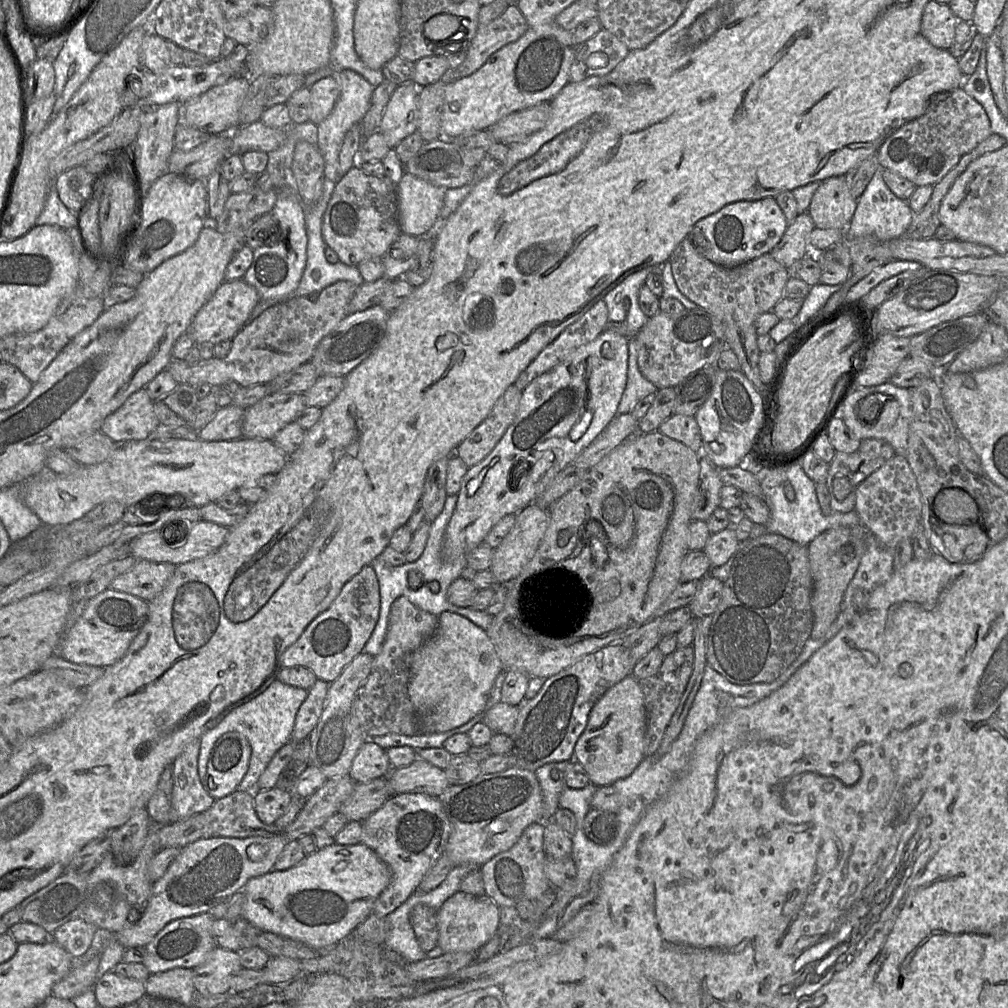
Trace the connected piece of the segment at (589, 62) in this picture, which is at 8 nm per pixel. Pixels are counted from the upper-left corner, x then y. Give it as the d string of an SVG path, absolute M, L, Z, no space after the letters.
M602 28L596 35L576 46L569 82L607 75L624 60L629 51L615 35Z

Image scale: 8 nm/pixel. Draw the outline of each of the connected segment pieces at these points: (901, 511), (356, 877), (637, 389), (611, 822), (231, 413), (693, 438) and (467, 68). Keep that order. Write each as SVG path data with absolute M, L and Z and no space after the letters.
M895 454L866 478L856 489L855 507L860 524L886 546L895 549L905 539L911 539L921 524L921 494L907 459Z
M333 843L307 855L302 862L288 870L272 869L251 878L242 888L246 896L243 917L263 931L298 941L316 950L332 949L372 913L376 899L390 880L389 866L365 844Z
M633 340L628 343L627 380L617 407L617 414L630 413L633 407L645 396L658 389L640 372L637 362L637 349Z
M591 809L584 819L583 832L596 844L609 845L618 833L616 814Z
M229 405L219 408L212 420L197 432L203 441L229 441L242 438L244 409Z
M673 414L659 426L658 431L681 442L693 452L702 453L701 434L693 416Z
M516 3L509 4L500 17L488 24L479 25L467 49L464 62L458 68L449 71L442 80L452 82L472 75L492 54L517 41L527 29L526 19Z

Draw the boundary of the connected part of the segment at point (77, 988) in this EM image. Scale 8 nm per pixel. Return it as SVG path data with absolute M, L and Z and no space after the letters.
M97 953L83 965L74 966L71 971L52 988L52 995L60 999L72 1000L88 990L93 990L97 982L97 970L102 954Z

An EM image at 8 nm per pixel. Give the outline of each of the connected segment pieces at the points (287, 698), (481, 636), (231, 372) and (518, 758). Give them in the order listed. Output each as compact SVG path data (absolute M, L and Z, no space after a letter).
M275 679L261 694L232 710L215 727L206 731L200 738L198 755L198 775L203 787L207 787L207 763L214 743L223 734L235 731L245 736L251 746L249 767L237 790L255 792L260 775L275 753L291 741L296 714L307 695L308 690Z
M444 611L438 616L438 626L432 636L430 636L419 648L417 648L409 657L409 681L408 696L412 702L418 723L423 734L441 733L460 727L470 721L474 716L483 711L489 698L494 681L497 675L504 670L504 666L499 659L495 647L491 642L486 630L474 624L471 620L457 613Z
M338 281L324 288L320 293L280 301L263 311L250 324L243 326L231 339L230 352L224 358L201 360L196 365L189 365L184 360L172 360L164 370L167 370L178 384L187 384L192 387L201 384L220 387L228 381L235 381L241 387L267 384L276 377L310 361L320 341L348 315L347 306L357 287L349 281Z
M621 643L611 644L585 655L573 665L547 678L534 698L524 698L522 704L517 706L519 713L514 731L510 735L513 740L513 748L508 754L510 764L534 772L548 763L572 761L575 745L587 725L592 708L607 690L630 675L634 666L628 650Z

